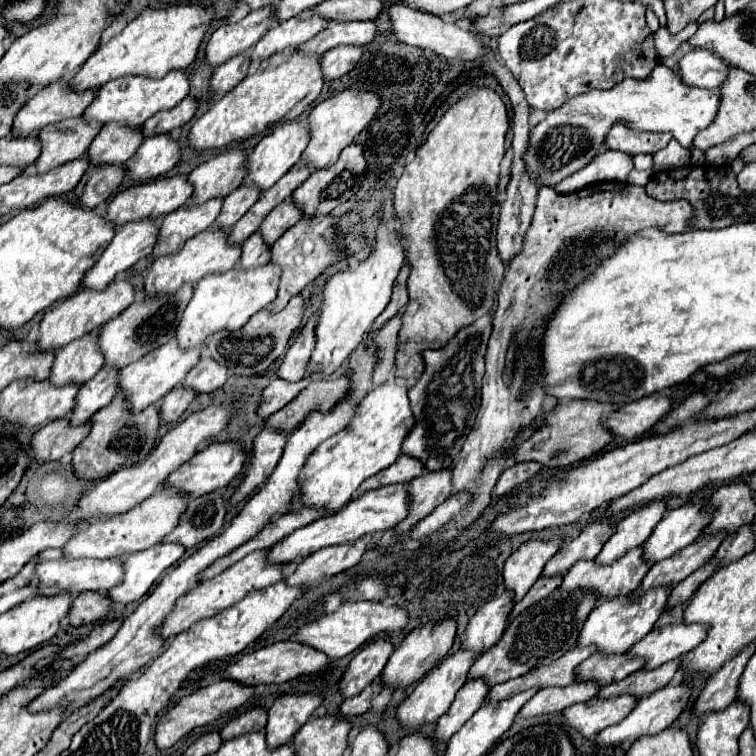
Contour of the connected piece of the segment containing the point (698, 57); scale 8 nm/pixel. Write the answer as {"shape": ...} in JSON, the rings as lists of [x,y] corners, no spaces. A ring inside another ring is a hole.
{"shape":[[[692,49],[680,59],[678,67],[682,83],[702,89],[718,89],[726,79],[728,69],[724,61],[718,61],[718,57],[714,57],[714,53],[706,53],[706,49]]]}

